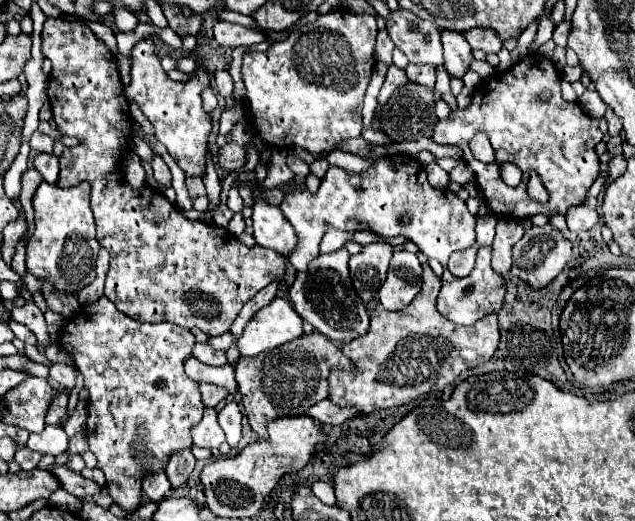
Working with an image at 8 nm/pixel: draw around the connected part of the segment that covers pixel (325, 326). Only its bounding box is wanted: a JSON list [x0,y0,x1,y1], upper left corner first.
[290,250,370,342]

